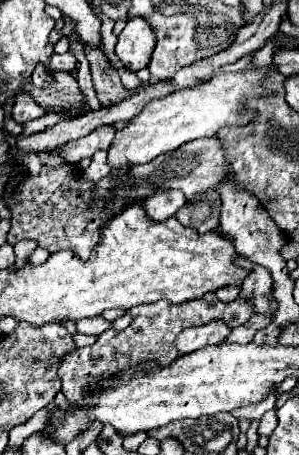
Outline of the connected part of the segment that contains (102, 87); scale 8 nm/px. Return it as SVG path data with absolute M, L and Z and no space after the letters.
M85 48L85 54L87 54L87 60L91 64L93 86L95 86L95 92L99 96L101 106L113 106L113 104L125 100L131 92L121 84L117 70L109 64L103 50Z

